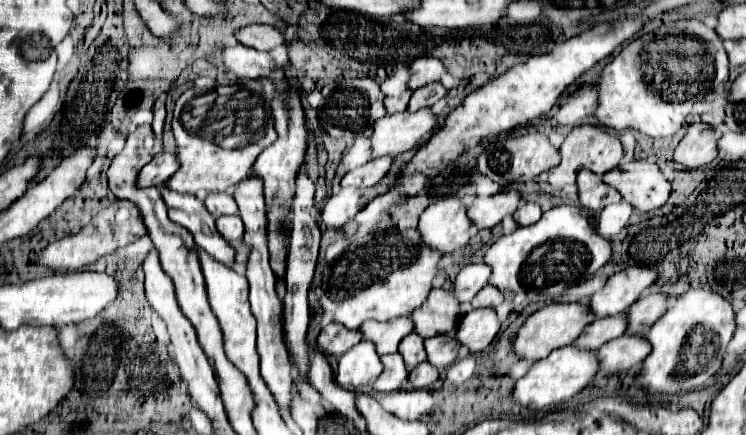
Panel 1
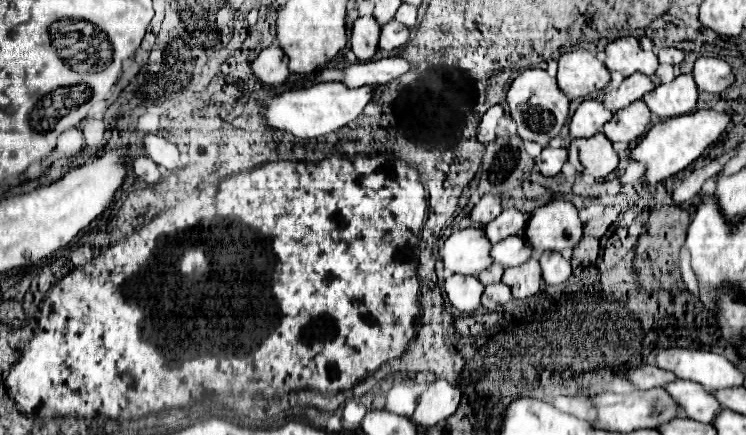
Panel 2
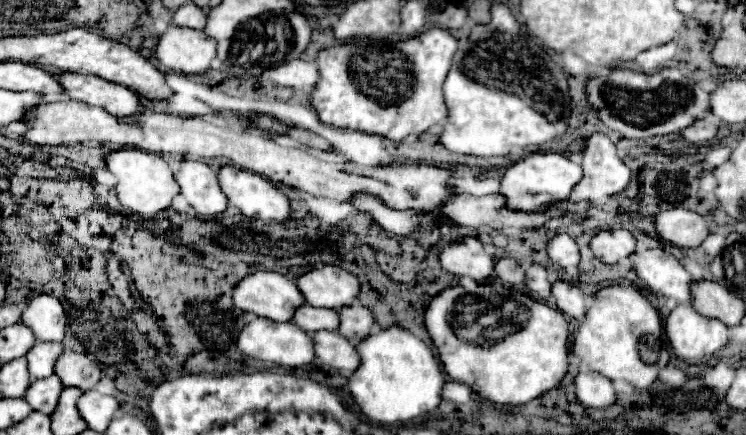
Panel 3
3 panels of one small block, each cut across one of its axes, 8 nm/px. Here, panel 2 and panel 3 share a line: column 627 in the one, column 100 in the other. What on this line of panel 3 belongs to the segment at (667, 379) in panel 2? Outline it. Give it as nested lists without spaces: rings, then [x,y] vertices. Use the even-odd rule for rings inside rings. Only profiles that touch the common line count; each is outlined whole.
[[[64,350],[58,356],[54,364],[54,374],[60,378],[60,382],[66,388],[74,386],[74,388],[80,388],[82,392],[90,390],[102,378],[102,372],[96,366],[96,362],[92,362],[84,354],[76,354],[68,350]]]

